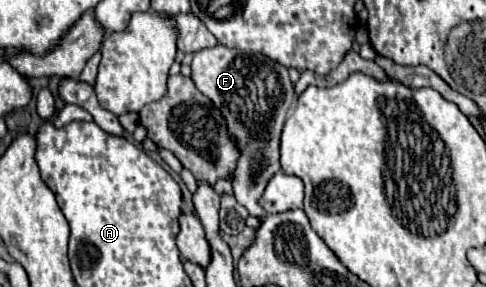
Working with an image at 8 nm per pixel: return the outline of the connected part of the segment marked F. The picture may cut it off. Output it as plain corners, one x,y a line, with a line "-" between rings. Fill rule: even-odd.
213,46
195,54
191,70
195,86
221,110
231,136
241,148
233,180
233,196
249,210
249,214
265,220
267,214
261,208
259,198
271,176
281,170
279,136
283,122
295,104
295,92
287,68
263,54
245,56
227,46

